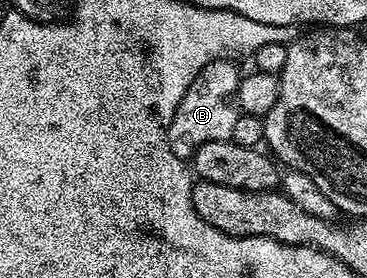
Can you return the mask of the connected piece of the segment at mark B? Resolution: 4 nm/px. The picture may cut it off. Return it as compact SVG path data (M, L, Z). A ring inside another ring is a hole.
M230 60L209 62L198 73L196 80L192 80L188 92L184 92L170 121L170 127L166 130L166 138L176 157L190 160L204 144L230 141L232 127L236 125L239 116L234 101L238 93L240 70L234 65Z

